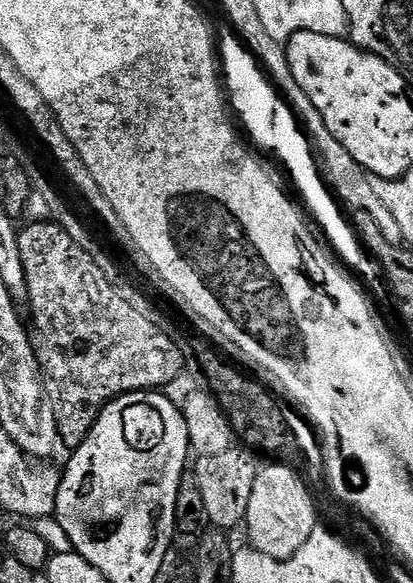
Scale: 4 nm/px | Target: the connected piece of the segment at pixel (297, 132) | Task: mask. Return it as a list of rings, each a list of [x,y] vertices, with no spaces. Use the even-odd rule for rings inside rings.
[[[226,25],[222,27],[220,33],[218,31],[218,53],[224,76],[224,85],[231,108],[242,119],[249,133],[247,133],[247,136],[250,139],[252,137],[262,148],[275,153],[286,165],[305,201],[303,201],[305,208],[310,209],[321,229],[330,239],[331,244],[329,243],[329,246],[333,249],[333,252],[344,259],[343,264],[345,266],[350,265],[368,282],[374,282],[376,277],[379,278],[379,268],[363,249],[359,237],[352,229],[347,216],[344,217],[342,213],[341,204],[325,183],[313,146],[296,115],[292,112],[291,106],[286,105],[284,99],[277,95],[259,62],[244,45],[235,30]]]

